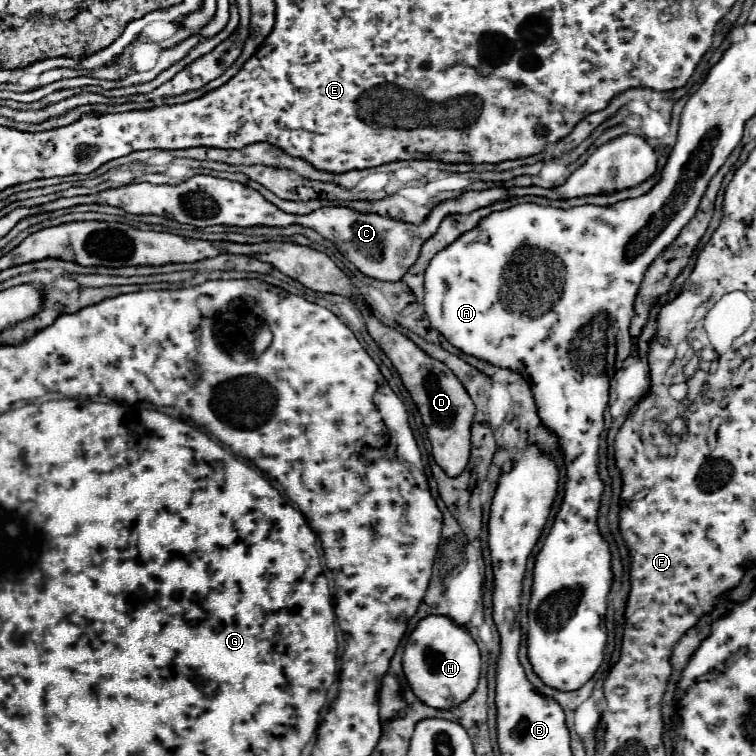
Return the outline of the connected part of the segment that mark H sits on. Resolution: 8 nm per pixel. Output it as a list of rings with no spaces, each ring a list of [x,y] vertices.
[[[428,615],[408,637],[402,667],[418,699],[436,709],[450,709],[474,693],[480,677],[480,649],[466,627],[446,615]]]

